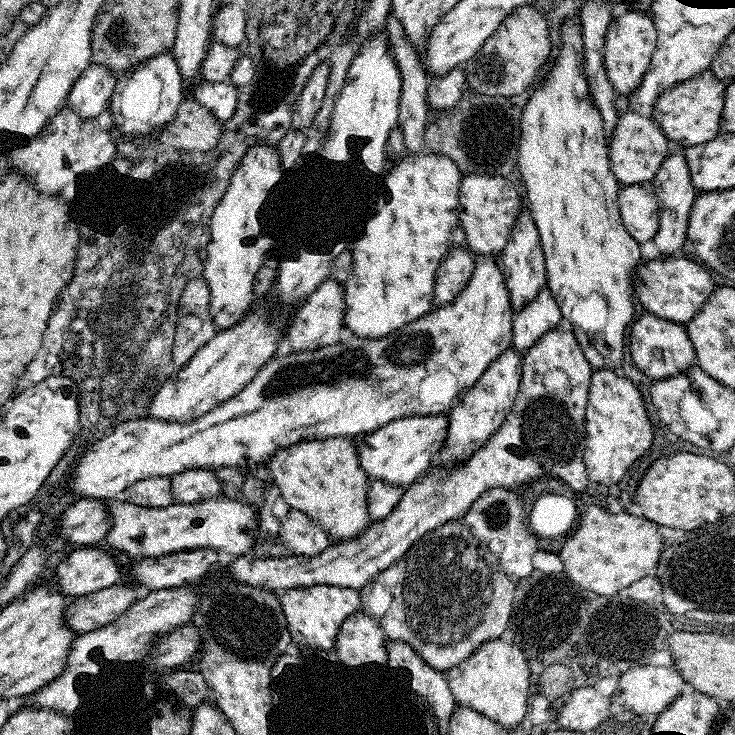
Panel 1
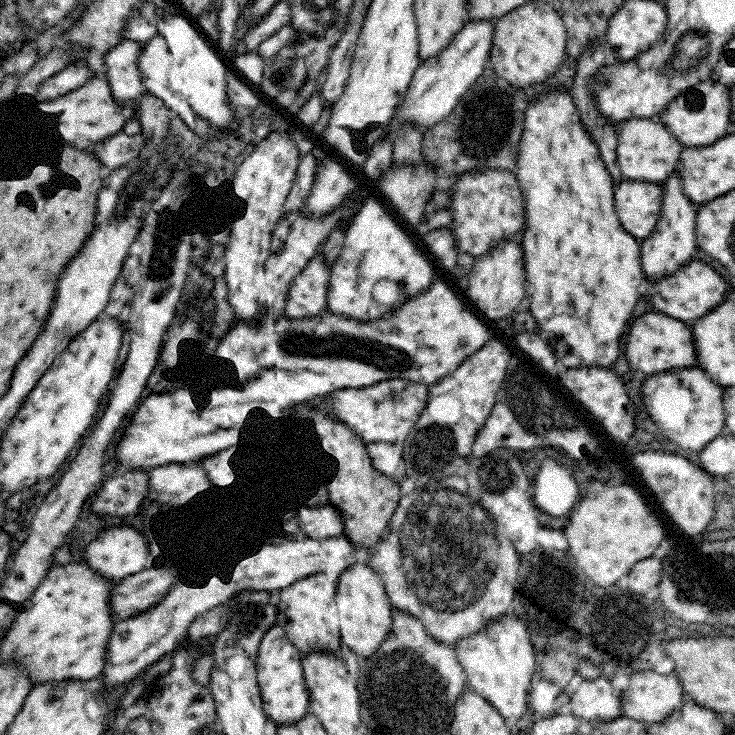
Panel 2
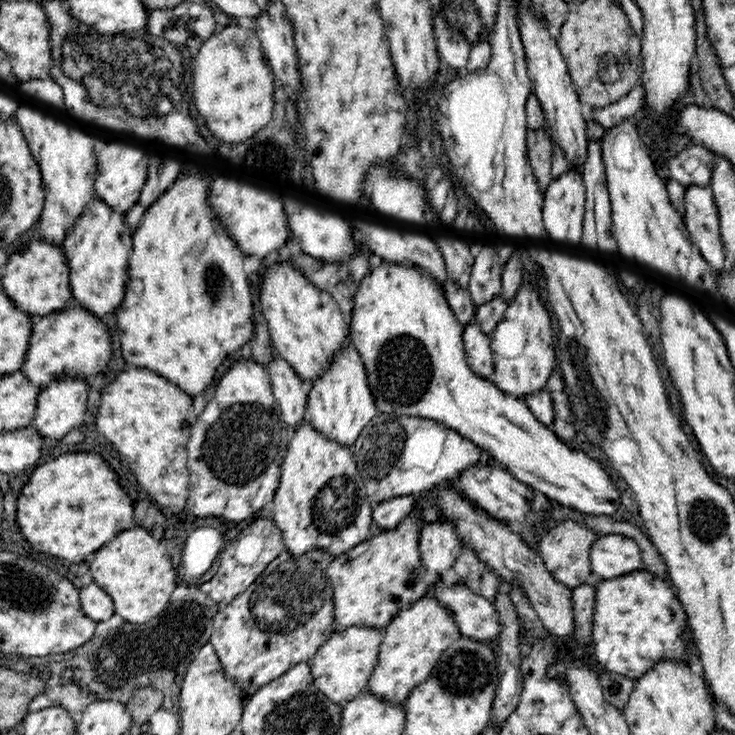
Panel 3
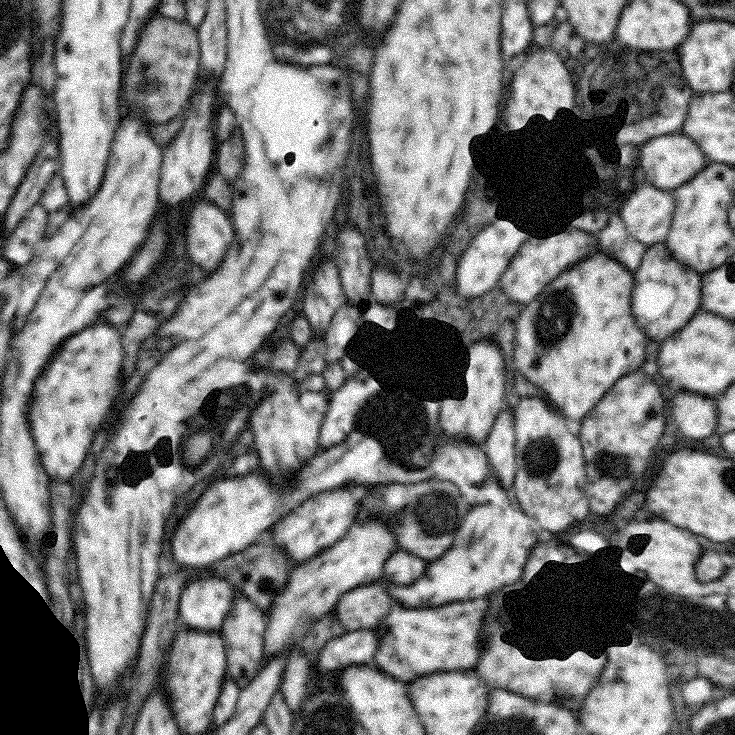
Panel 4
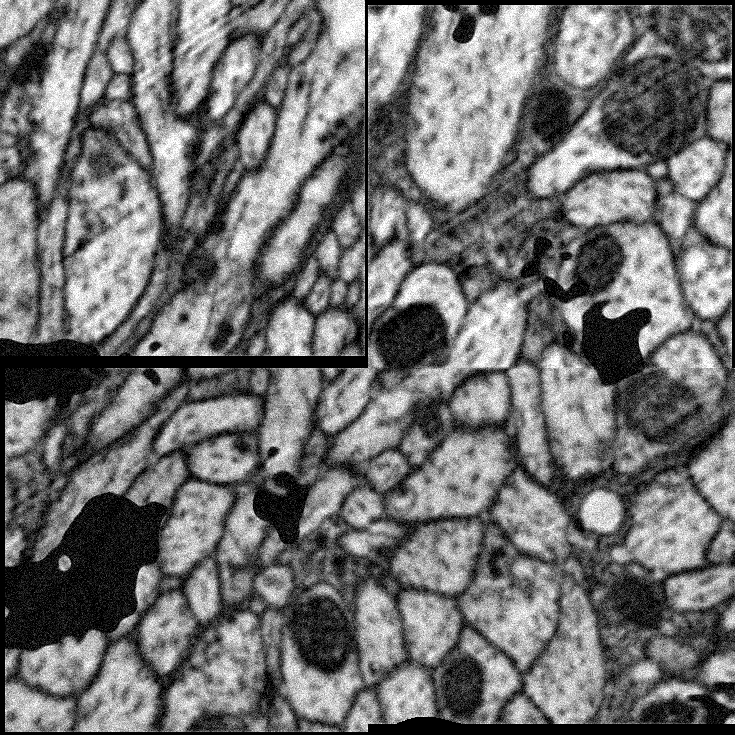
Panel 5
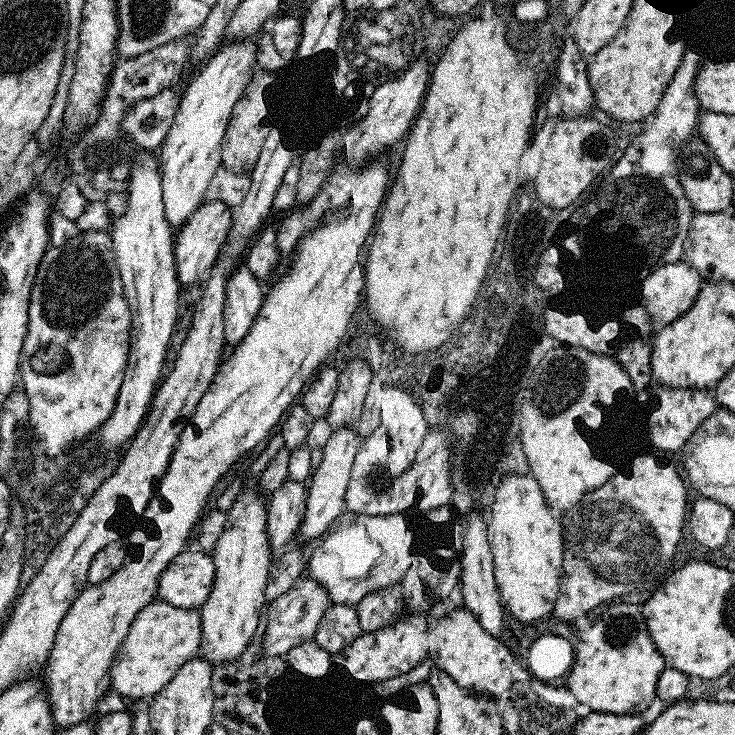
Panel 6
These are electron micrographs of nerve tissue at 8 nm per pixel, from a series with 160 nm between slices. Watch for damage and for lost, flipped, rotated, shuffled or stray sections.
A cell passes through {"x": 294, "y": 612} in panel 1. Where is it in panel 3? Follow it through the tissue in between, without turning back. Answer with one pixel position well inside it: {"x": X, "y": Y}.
{"x": 412, "y": 642}

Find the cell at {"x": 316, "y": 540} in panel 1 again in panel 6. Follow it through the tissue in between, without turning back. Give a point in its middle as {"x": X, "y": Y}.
{"x": 307, "y": 659}

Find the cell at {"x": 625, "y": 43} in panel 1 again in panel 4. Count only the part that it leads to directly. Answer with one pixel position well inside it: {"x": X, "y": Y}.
{"x": 652, "y": 21}

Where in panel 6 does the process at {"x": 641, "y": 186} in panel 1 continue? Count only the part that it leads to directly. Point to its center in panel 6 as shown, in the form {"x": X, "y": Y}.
{"x": 667, "y": 294}

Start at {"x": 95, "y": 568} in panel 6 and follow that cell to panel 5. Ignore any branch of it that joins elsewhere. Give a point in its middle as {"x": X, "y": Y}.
{"x": 239, "y": 412}

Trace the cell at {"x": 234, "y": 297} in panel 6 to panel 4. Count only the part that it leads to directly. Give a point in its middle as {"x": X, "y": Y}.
{"x": 211, "y": 229}

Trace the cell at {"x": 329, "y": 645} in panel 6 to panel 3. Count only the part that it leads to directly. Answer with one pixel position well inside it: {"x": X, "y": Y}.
{"x": 391, "y": 513}

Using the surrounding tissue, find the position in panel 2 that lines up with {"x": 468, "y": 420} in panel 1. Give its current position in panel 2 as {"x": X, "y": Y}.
{"x": 460, "y": 386}

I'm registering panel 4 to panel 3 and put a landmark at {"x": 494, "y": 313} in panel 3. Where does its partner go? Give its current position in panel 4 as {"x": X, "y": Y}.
{"x": 302, "y": 365}

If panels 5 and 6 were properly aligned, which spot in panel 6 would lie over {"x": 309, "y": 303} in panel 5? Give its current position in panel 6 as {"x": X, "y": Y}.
{"x": 275, "y": 450}

